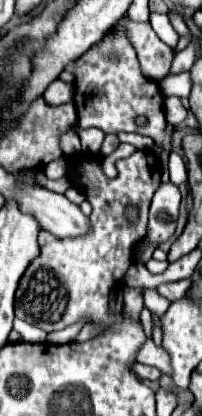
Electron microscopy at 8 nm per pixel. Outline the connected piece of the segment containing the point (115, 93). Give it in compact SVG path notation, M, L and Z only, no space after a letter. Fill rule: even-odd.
M123 16L109 32L105 32L101 42L93 44L81 58L71 64L71 72L75 76L73 102L79 116L79 126L101 128L105 134L139 132L143 136L151 136L161 146L161 156L167 160L167 156L171 154L171 134L167 132L163 92L153 78L143 76L135 50L125 36L125 22L127 16ZM139 116L147 120L145 126L135 124Z

